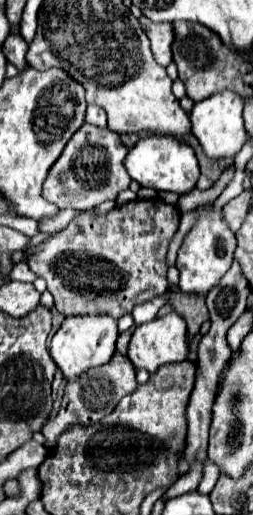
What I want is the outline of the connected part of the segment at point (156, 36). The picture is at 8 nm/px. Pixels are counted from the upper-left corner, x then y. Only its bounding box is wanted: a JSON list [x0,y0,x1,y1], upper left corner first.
[140,17,172,67]

